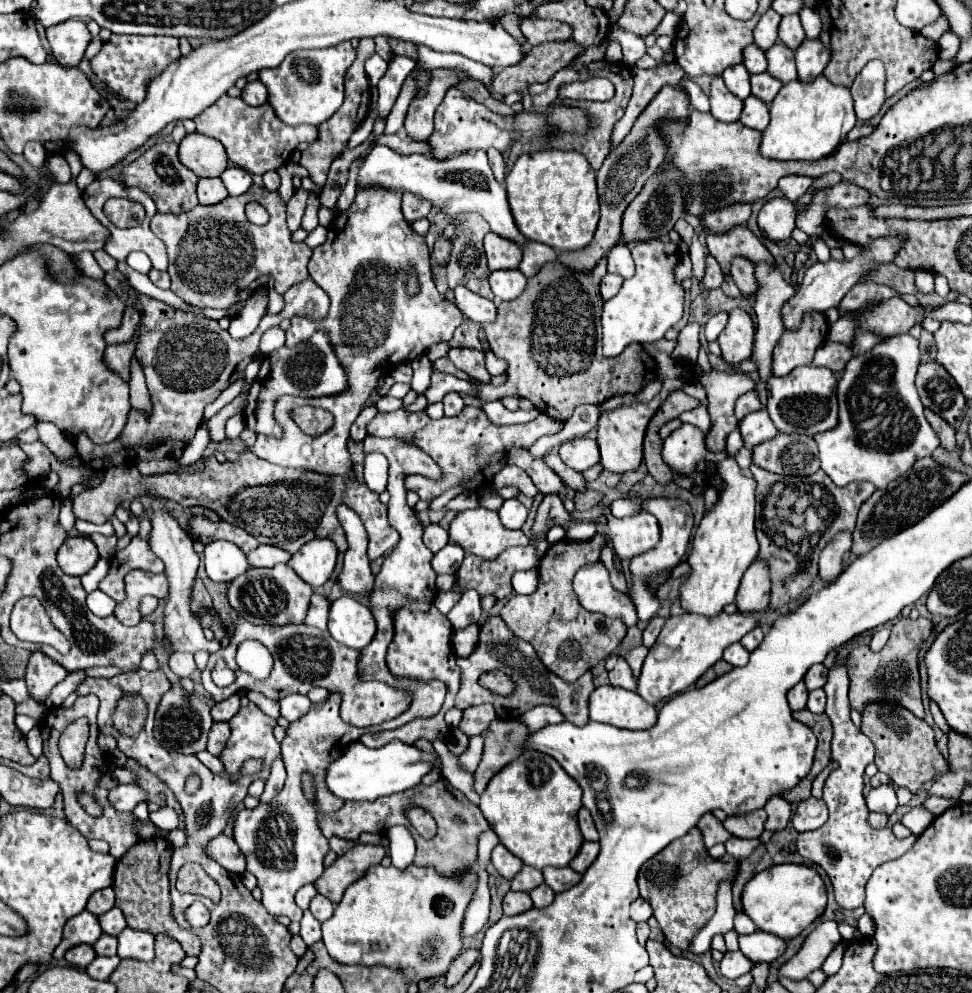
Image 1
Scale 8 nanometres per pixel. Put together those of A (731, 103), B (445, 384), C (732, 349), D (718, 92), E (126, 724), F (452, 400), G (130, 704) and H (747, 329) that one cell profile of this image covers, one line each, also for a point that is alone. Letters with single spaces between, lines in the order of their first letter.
A D
B
C H
E G
F

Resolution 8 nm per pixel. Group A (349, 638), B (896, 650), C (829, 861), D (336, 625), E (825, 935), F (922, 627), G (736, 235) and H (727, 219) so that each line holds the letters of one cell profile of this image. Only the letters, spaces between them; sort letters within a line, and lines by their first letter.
A D
B F
C
E
G
H

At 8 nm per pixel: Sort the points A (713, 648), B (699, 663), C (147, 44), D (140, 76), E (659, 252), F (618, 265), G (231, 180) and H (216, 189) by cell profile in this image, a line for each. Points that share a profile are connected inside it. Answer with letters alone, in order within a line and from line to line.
A B
C D
E
F
G
H

